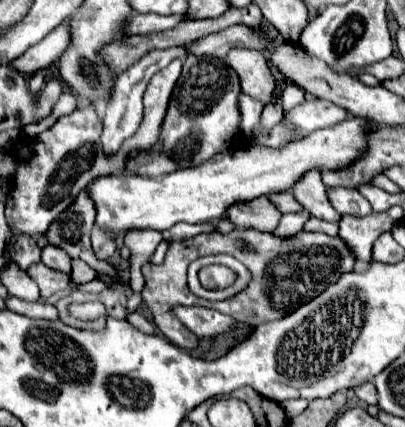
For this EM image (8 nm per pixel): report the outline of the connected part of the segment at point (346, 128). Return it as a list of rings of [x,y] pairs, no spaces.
[[[344,120],[340,124],[316,130],[302,140],[296,140],[294,144],[286,144],[286,148],[278,148],[274,152],[272,148],[248,148],[248,150],[234,150],[234,152],[222,152],[218,156],[212,156],[206,160],[206,164],[200,164],[198,168],[180,168],[176,172],[158,176],[158,178],[142,178],[132,174],[118,174],[118,176],[104,176],[90,184],[90,196],[96,204],[96,222],[102,230],[114,232],[116,238],[122,238],[128,230],[168,230],[178,222],[210,222],[222,218],[226,208],[238,200],[254,200],[258,196],[270,194],[270,192],[284,192],[290,186],[294,186],[300,176],[310,168],[344,168],[344,164],[350,164],[354,158],[360,156],[364,150],[364,126],[366,120]]]

